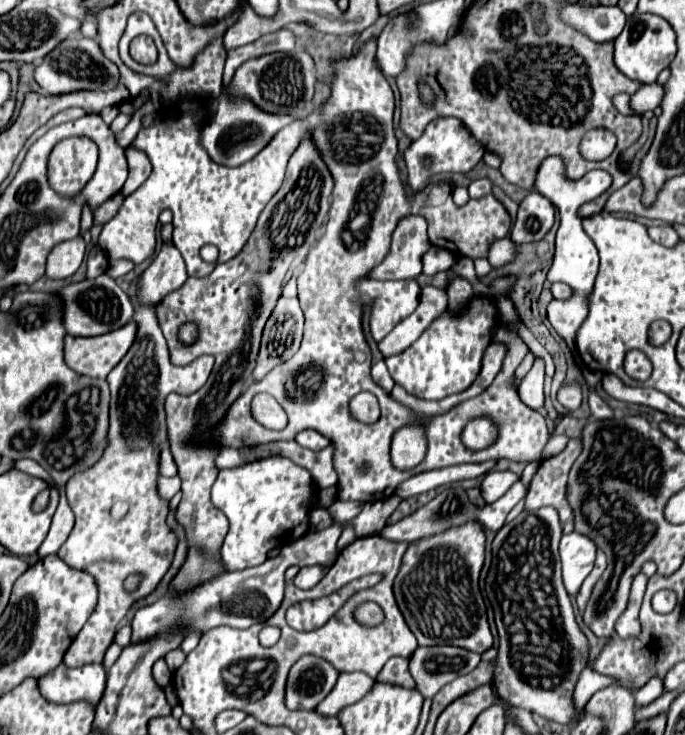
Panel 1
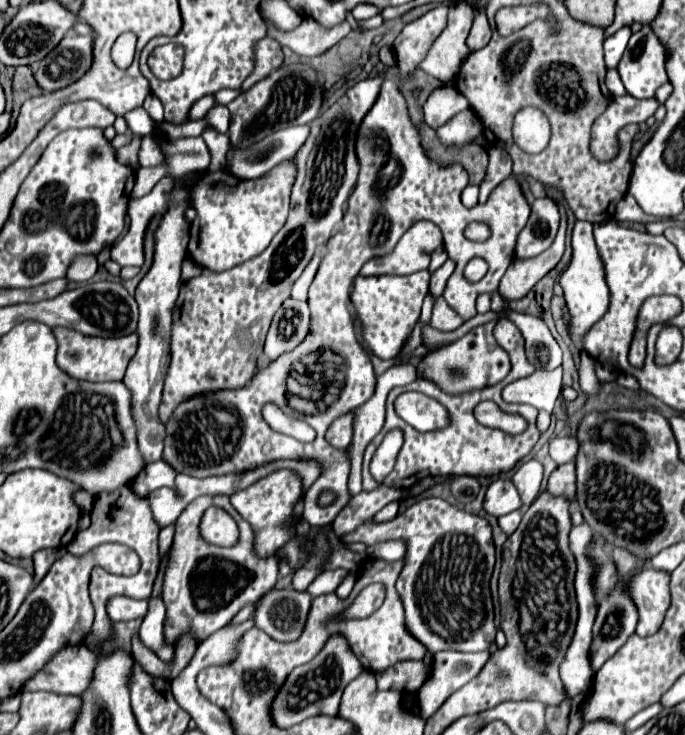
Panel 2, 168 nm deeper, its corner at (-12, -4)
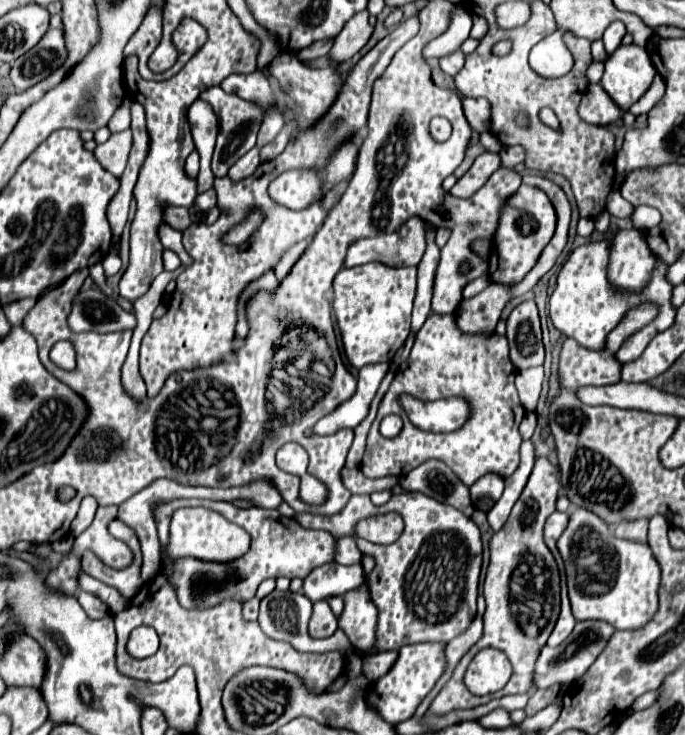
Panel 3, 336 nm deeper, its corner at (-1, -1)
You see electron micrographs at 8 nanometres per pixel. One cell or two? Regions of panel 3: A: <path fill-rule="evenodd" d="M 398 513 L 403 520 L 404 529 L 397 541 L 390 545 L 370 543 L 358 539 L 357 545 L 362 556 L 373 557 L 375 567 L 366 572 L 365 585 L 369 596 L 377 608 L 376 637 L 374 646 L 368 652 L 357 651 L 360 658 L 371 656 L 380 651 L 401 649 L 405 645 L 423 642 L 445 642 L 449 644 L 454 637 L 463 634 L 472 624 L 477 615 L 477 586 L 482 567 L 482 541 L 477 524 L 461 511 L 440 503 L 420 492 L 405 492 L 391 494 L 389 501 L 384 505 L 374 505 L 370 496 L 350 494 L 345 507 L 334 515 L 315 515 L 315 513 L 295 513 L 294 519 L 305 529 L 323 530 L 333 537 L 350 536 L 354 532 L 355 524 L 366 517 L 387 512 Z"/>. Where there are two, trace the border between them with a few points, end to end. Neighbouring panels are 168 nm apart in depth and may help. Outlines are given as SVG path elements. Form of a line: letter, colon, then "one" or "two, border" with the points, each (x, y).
A: one

